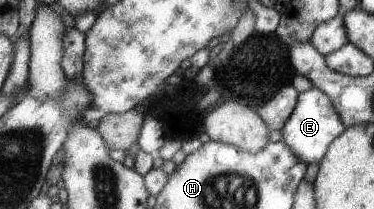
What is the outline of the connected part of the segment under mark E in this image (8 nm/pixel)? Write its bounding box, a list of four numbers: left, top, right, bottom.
[281,86,345,166]

